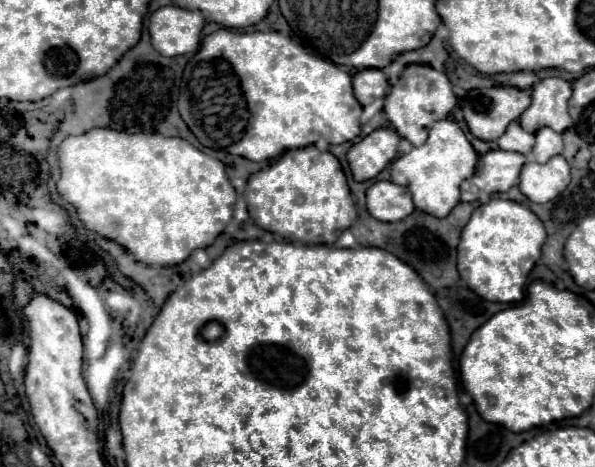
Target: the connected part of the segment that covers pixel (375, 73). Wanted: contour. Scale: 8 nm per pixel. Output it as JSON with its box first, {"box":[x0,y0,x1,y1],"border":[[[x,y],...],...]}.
{"box":[352,69,388,105],"border":[[[362,69],[352,77],[352,87],[358,103],[370,105],[374,99],[384,97],[388,89],[388,81],[380,69]]]}

